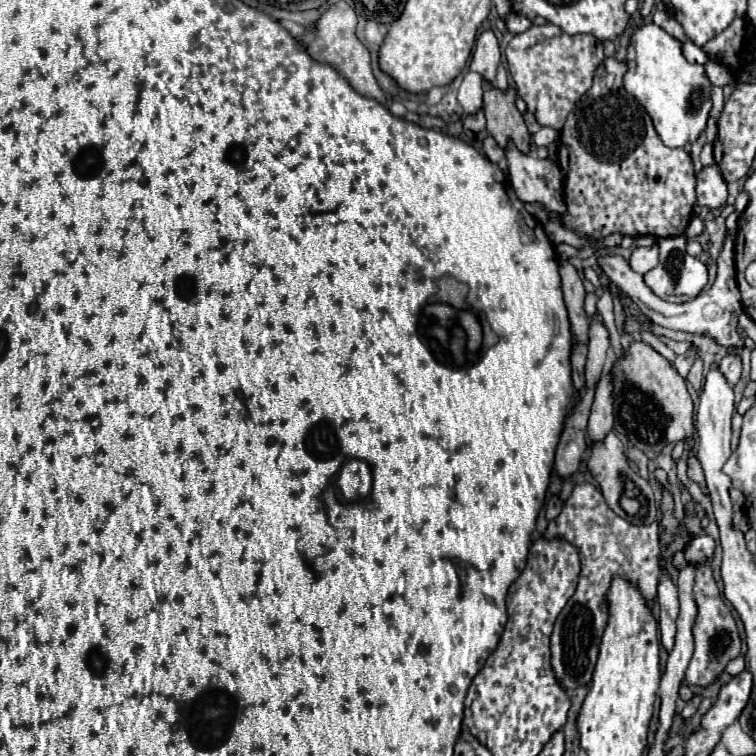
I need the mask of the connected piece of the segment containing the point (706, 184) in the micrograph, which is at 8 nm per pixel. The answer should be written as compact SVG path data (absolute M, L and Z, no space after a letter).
M717 163L703 167L697 173L697 203L709 209L723 207L727 199L727 183L717 167Z

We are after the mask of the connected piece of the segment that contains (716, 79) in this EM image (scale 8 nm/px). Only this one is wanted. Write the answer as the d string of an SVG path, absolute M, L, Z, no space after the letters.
M709 61L709 63L705 65L705 69L707 69L707 75L709 75L709 79L711 79L711 83L713 83L713 85L725 87L725 85L733 79L733 75L729 73L729 69L727 69L727 67L723 67L723 65L719 65L719 63Z

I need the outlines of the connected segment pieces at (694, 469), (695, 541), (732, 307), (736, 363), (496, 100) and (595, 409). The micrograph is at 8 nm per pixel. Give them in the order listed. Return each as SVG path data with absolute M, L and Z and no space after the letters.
M689 455L689 459L687 459L687 475L689 475L689 479L695 481L695 483L703 489L703 493L707 495L707 487L705 487L703 471L701 471L701 465L699 465L699 461L697 461L695 455Z
M689 533L691 539L687 541L685 545L685 559L689 563L705 563L709 561L709 557L713 555L713 549L715 549L715 541L713 537L709 535L695 535L695 533Z
M731 213L727 219L727 237L723 243L723 249L717 257L717 279L713 283L711 289L701 291L693 301L689 303L667 303L663 299L659 299L643 281L641 275L637 275L629 263L621 257L621 255L605 255L599 257L599 265L603 267L603 273L619 285L619 289L623 293L627 293L631 297L631 301L639 307L639 311L655 325L661 327L669 327L675 331L687 331L687 333L699 333L699 335L707 335L713 337L717 343L725 345L725 347L737 347L741 345L741 337L737 333L737 317L739 313L743 313L741 307L741 295L737 289L737 279L735 279L735 261L733 261L733 241L735 241L735 231L737 231L737 213Z
M737 353L725 355L725 357L721 359L719 367L721 367L721 373L729 379L729 383L735 385L735 383L739 381L739 377L741 377L741 359L739 359Z
M483 81L483 111L489 135L499 145L505 145L511 139L521 151L529 151L531 135L521 113L515 107L515 101L515 89L509 87L507 91L499 91L493 83Z
M613 373L601 375L589 415L589 439L603 439L613 429Z

